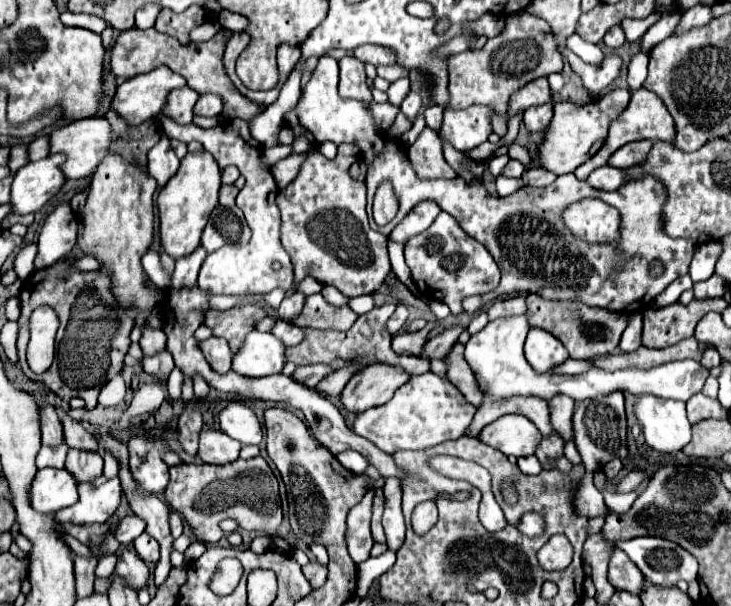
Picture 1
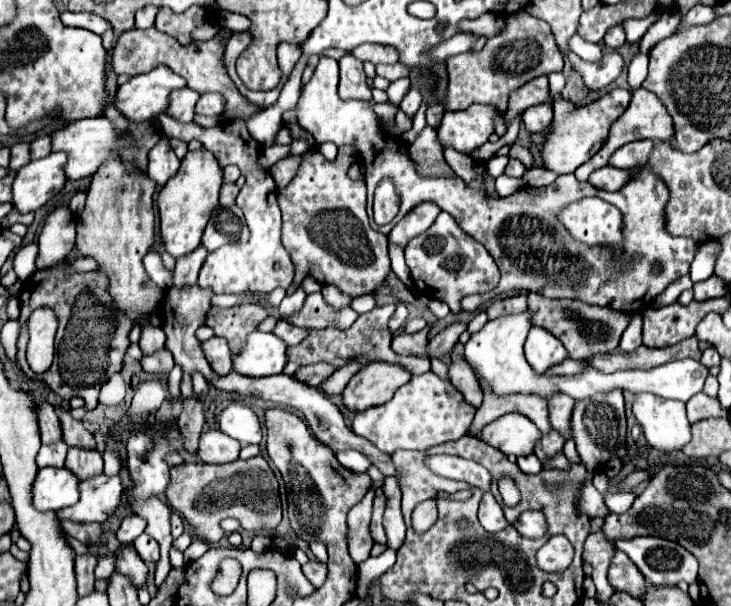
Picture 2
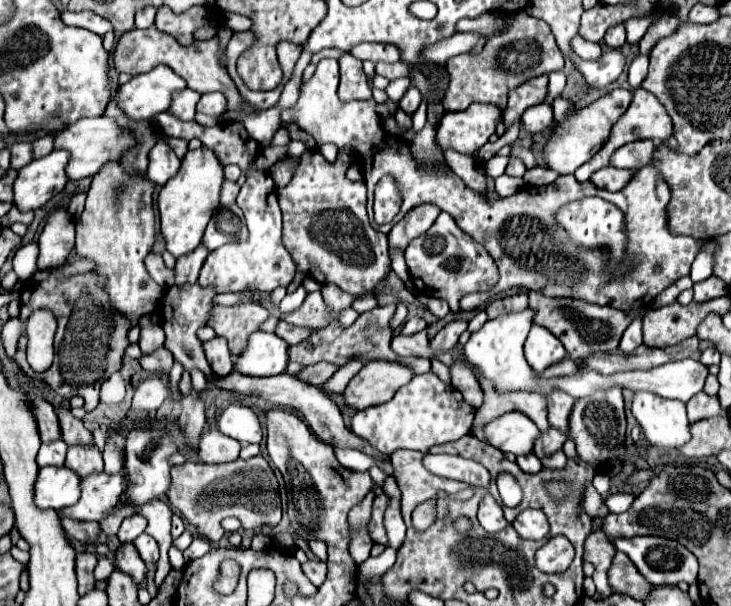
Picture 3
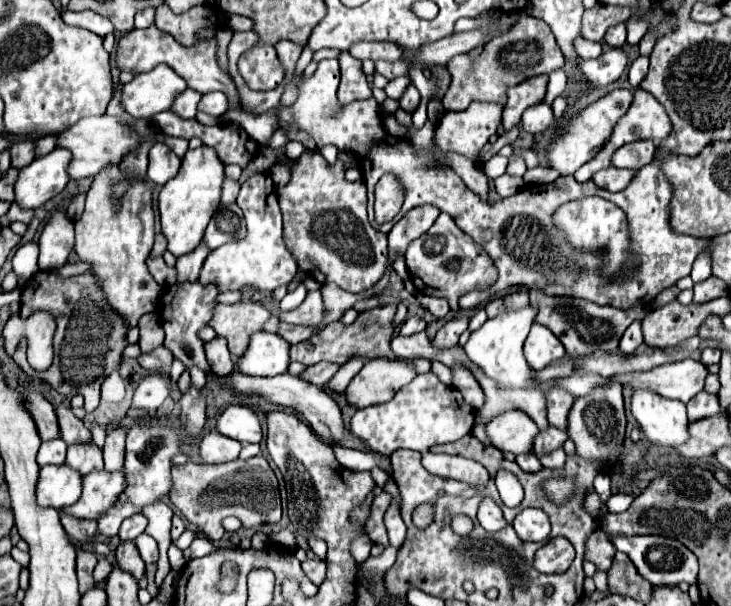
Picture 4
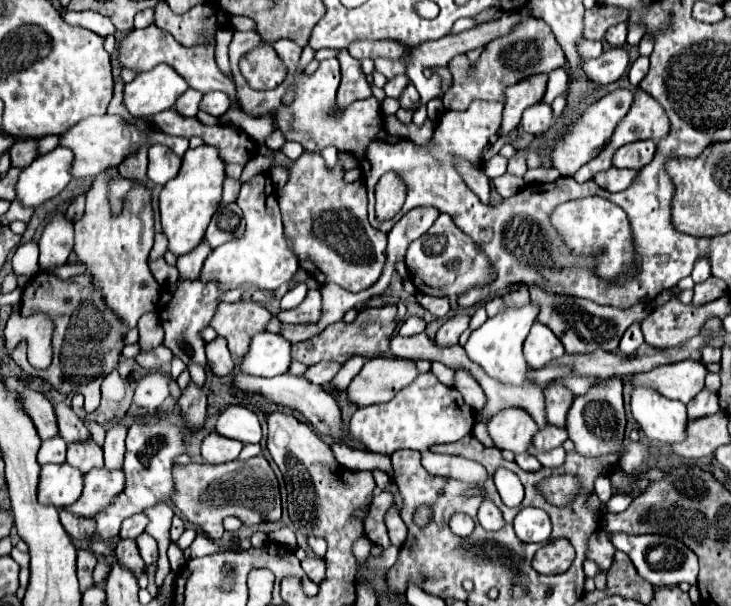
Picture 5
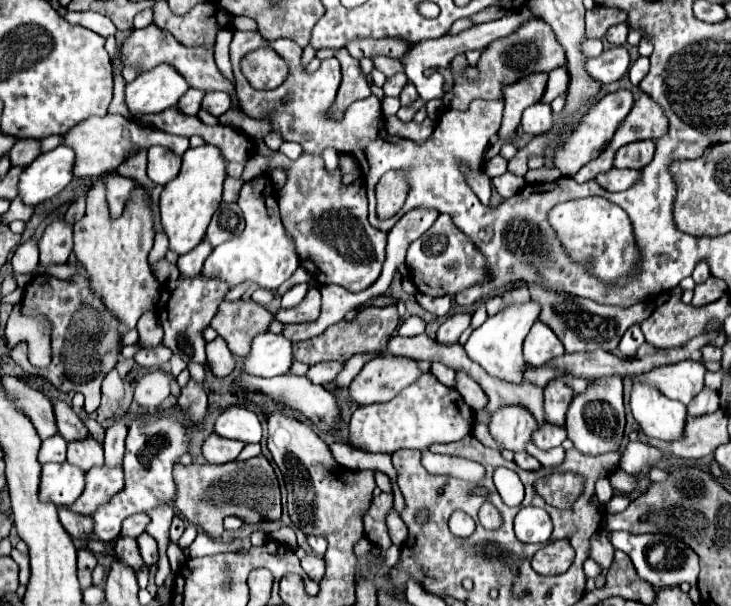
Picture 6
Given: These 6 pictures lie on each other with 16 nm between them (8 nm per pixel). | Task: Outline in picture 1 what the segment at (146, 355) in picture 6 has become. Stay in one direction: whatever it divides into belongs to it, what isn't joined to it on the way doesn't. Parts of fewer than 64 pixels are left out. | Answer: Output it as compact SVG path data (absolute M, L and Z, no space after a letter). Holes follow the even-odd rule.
M164 350L164 352L154 354L152 358L142 358L142 366L144 366L144 372L148 372L150 376L154 376L160 382L166 382L174 368L174 360L172 360L172 354L168 350Z

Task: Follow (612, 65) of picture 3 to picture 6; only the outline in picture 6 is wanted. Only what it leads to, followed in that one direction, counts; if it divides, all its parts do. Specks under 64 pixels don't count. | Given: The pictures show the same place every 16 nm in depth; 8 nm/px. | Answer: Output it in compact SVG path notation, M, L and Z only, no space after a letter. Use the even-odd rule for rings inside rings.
M612 46L604 50L598 58L590 58L584 64L588 76L600 84L610 84L620 80L630 66L630 56L624 46Z

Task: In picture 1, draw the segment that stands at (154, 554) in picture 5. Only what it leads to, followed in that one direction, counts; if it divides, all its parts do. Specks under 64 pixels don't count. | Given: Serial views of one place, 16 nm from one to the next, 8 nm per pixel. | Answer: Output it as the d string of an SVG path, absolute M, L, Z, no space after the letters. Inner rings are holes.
M142 532L136 540L134 540L134 548L138 552L138 556L144 560L144 562L156 562L158 560L158 542L148 536L146 532Z

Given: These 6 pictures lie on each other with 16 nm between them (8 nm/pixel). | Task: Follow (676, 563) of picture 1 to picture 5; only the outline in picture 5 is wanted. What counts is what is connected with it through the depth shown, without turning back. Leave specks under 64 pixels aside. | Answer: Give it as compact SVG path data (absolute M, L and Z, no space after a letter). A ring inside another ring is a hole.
M616 534L610 538L612 544L616 546L616 550L622 550L630 556L630 560L634 562L638 574L648 580L652 586L678 586L680 582L688 582L688 584L696 584L696 576L698 576L698 558L696 554L686 548L682 542L678 542L676 538L668 538L668 536L626 536L626 534Z

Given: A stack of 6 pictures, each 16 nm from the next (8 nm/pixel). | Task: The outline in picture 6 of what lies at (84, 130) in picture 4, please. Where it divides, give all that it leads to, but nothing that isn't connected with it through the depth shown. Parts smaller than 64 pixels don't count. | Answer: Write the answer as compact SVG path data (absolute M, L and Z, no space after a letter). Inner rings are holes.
M90 116L88 120L82 120L80 124L72 126L64 136L62 144L72 148L76 154L76 162L72 166L72 176L74 178L94 178L100 176L108 170L116 170L128 156L136 154L140 148L150 148L150 146L166 146L178 156L182 156L188 150L188 138L184 136L168 136L166 132L160 132L156 128L140 128L134 122L128 122L122 116Z

